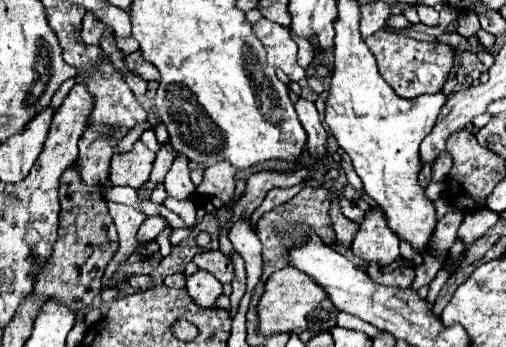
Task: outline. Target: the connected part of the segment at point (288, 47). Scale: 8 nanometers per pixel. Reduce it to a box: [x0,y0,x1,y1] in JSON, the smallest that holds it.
[254,18,306,82]

